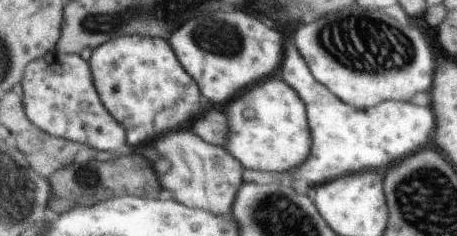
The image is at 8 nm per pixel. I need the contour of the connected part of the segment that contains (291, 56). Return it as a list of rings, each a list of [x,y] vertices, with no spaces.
[[[295,42],[285,44],[284,64],[279,72],[297,90],[307,106],[313,152],[304,165],[282,174],[285,184],[300,194],[311,195],[316,185],[372,168],[384,170],[430,142],[428,132],[434,130],[434,118],[426,104],[420,106],[417,103],[392,101],[390,98],[363,109],[351,107],[318,82],[294,44]]]

